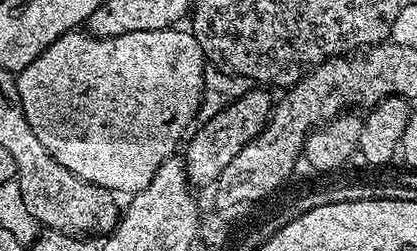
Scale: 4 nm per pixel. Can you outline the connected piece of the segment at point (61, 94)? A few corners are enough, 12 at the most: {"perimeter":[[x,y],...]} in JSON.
{"perimeter":[[174,27],[65,33],[16,74],[39,143],[132,195],[207,62]]}

